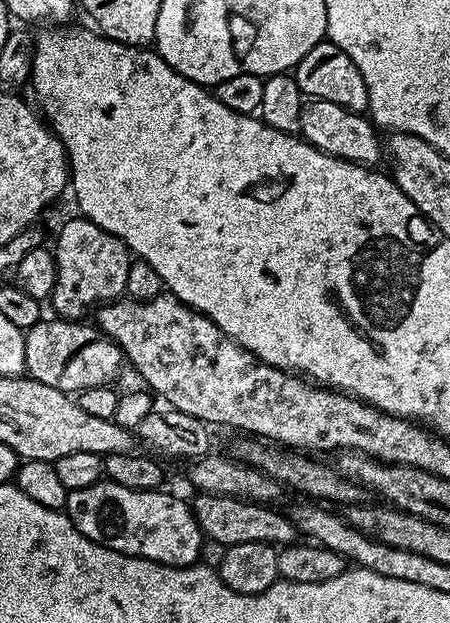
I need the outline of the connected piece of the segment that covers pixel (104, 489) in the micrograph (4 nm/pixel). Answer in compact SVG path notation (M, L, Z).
M108 479L96 481L91 487L79 487L78 489L71 489L65 495L65 508L63 510L64 516L68 517L69 523L74 525L80 533L87 535L87 539L91 539L95 543L99 543L103 547L107 547L111 551L119 551L128 557L142 557L148 561L154 561L160 565L195 565L202 560L201 557L201 541L203 542L203 534L199 523L195 519L190 502L180 501L177 497L172 497L171 494L165 493L161 489L152 489L151 491L131 491L131 487L119 487L119 483Z

